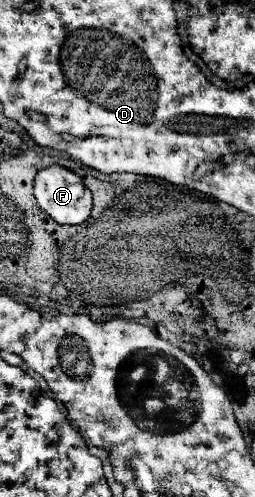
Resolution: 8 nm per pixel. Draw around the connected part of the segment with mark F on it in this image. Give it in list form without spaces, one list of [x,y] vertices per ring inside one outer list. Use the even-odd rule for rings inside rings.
[[[60,165],[38,171],[34,197],[44,213],[56,223],[78,225],[90,217],[92,193],[84,187],[82,177]]]

